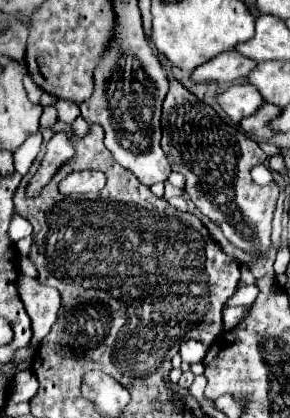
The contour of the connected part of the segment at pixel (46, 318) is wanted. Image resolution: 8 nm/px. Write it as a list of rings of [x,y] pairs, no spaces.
[[[19,277],[17,289],[21,295],[21,301],[27,309],[29,319],[33,321],[33,339],[31,345],[39,345],[41,339],[49,333],[53,321],[57,319],[61,297],[59,291],[53,287],[47,287],[31,277]]]

